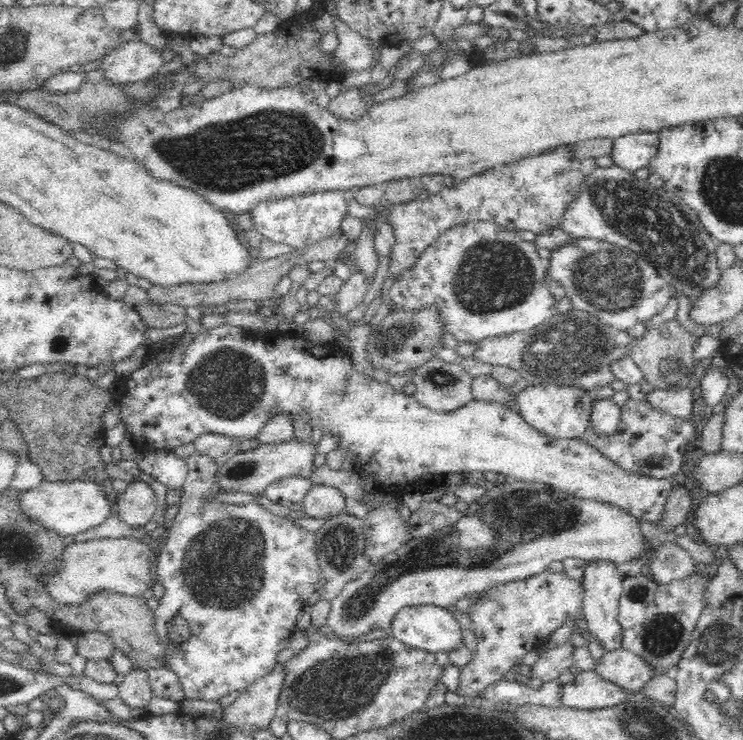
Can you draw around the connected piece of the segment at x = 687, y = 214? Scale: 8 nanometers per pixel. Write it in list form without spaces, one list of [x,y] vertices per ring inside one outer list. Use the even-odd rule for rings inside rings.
[[[620,166],[599,167],[590,175],[561,227],[575,238],[606,241],[638,253],[654,265],[671,290],[692,303],[700,301],[702,294],[718,286],[722,278],[717,255],[720,242],[706,231],[696,211],[665,187],[658,188]]]

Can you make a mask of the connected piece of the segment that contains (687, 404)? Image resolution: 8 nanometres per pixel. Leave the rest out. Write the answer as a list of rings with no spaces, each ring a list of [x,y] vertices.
[[[688,386],[674,389],[656,389],[646,394],[646,401],[655,409],[662,409],[674,416],[688,417],[694,412],[696,394]]]

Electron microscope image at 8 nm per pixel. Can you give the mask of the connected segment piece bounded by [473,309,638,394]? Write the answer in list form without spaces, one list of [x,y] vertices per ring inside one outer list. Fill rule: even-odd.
[[[572,309],[539,324],[533,330],[513,332],[508,335],[481,340],[473,354],[476,359],[482,359],[494,367],[496,365],[512,367],[524,377],[527,387],[555,384],[556,386],[580,387],[594,394],[594,390],[606,388],[612,382],[616,382],[613,363],[622,360],[622,358],[630,357],[636,344],[638,344],[638,338],[632,336],[628,329],[614,328],[589,312]]]

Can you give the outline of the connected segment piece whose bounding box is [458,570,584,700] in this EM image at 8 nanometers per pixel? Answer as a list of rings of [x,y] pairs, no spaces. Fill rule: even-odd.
[[[551,570],[518,583],[506,584],[485,591],[488,598],[473,605],[469,618],[475,628],[477,652],[472,660],[461,668],[460,696],[469,700],[482,697],[490,684],[509,676],[518,660],[530,654],[537,646],[545,645],[554,631],[568,620],[582,618],[584,590],[578,581],[572,581],[564,573]]]

